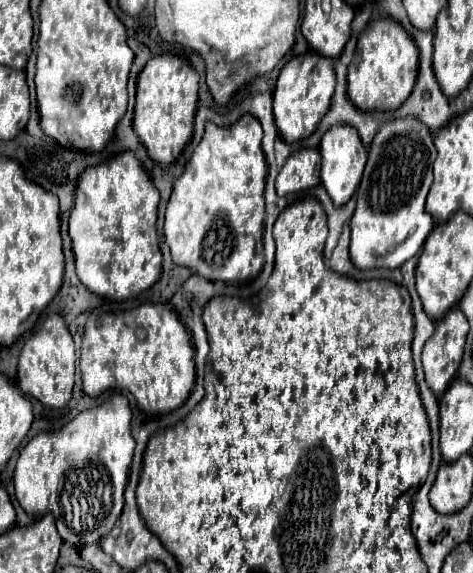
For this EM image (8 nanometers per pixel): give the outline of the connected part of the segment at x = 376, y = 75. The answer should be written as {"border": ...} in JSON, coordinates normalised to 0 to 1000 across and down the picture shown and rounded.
{"border":[[[833,31],[791,35],[757,66],[748,105],[736,115],[736,171],[761,192],[837,192],[875,157],[884,136],[884,84]]]}

